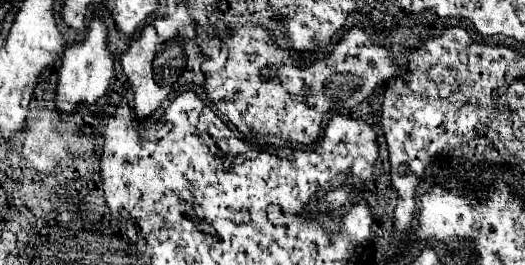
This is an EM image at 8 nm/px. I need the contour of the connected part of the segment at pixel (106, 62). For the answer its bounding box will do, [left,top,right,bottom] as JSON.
[56,16,114,112]

